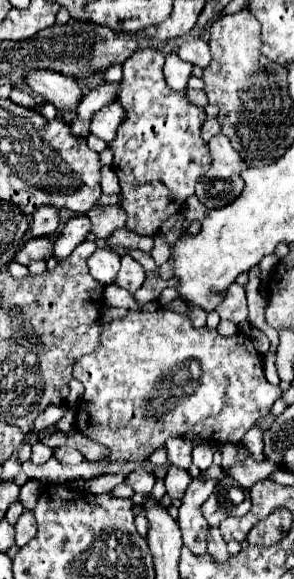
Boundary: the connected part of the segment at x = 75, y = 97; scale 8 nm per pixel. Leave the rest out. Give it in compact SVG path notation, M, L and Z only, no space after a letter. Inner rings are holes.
M28 69L24 73L24 83L30 87L30 91L34 91L36 95L42 95L44 101L50 101L58 111L74 111L78 107L78 103L82 101L82 91L78 87L78 83L70 77L64 77L56 71L44 71L44 69Z

